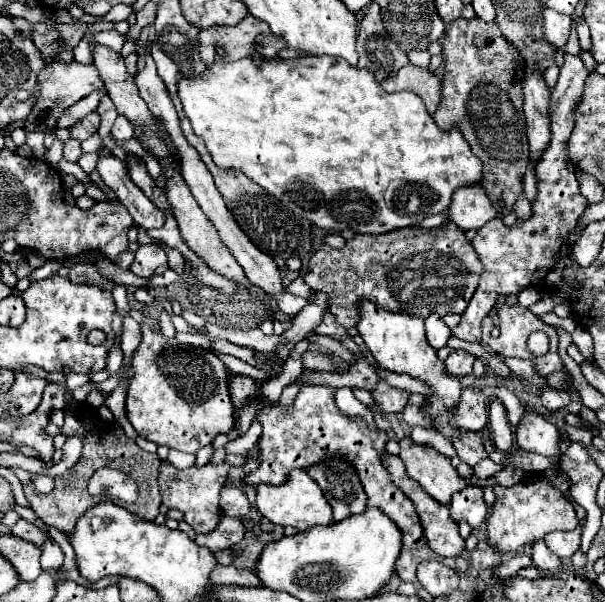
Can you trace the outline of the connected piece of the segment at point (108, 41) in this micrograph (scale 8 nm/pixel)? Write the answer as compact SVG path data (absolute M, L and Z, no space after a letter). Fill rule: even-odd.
M111 29L111 31L101 31L101 33L97 33L97 35L95 35L95 41L101 43L101 45L111 47L113 51L121 51L121 47L123 47L123 43L125 43L125 35L121 35L121 33L117 33L115 29Z

